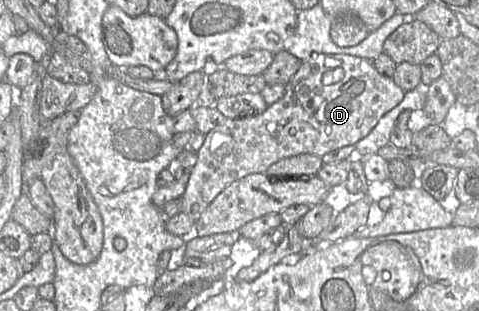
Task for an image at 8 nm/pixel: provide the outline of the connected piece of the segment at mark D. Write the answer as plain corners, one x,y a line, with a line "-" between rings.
314,55
303,61
285,85
284,96
264,112
225,119
206,135
180,197
182,213
197,219
232,182
247,175
265,173
277,161
300,154
322,157
339,148
355,145
379,120
405,97
391,77
381,75
372,60
346,55

